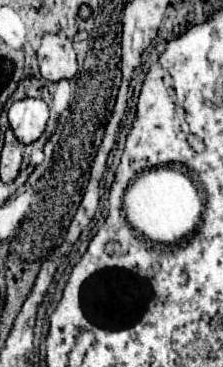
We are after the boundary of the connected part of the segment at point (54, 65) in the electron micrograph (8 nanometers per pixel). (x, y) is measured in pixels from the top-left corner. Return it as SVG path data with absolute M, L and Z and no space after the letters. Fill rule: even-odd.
M44 34L38 48L40 74L50 82L60 82L74 78L78 72L76 52L72 42L62 34Z

